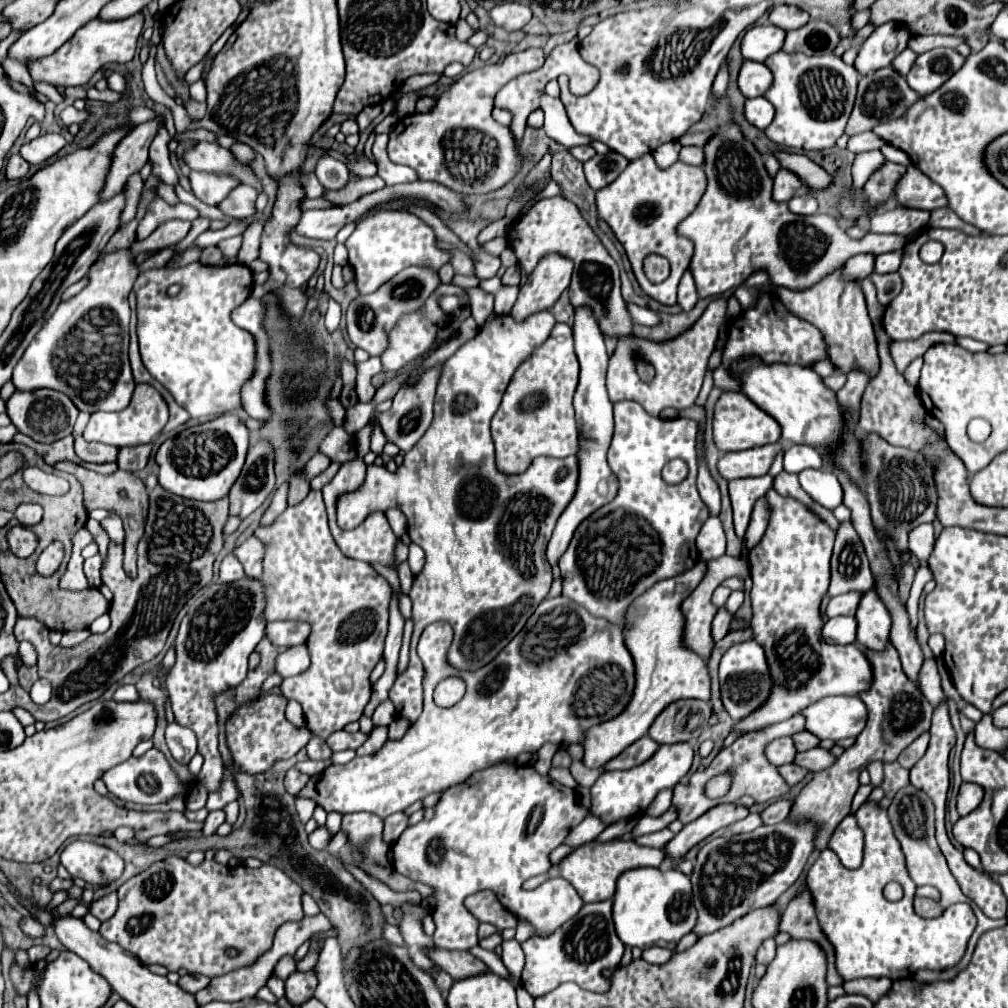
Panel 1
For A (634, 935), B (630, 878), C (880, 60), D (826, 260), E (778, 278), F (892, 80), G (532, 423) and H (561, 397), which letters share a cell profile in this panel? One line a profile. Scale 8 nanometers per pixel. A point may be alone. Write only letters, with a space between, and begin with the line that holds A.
A B
C
D E
F
G H

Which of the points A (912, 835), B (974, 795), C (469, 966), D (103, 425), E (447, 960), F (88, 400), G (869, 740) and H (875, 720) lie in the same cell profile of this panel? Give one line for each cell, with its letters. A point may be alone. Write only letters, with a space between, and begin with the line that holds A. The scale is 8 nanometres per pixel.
A
B
C E
D
F
G H

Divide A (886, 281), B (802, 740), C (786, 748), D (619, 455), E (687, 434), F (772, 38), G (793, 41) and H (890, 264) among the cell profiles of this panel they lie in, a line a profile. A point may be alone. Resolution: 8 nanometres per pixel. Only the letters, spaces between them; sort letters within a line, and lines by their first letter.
A
B
C
D E
F
G
H

